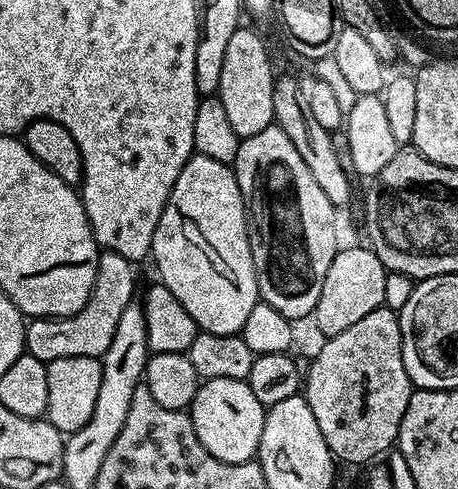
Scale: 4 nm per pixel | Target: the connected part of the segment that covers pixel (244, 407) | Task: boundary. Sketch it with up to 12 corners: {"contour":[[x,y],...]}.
{"contour":[[206,378],[189,412],[209,455],[258,454],[265,406],[246,381]]}

